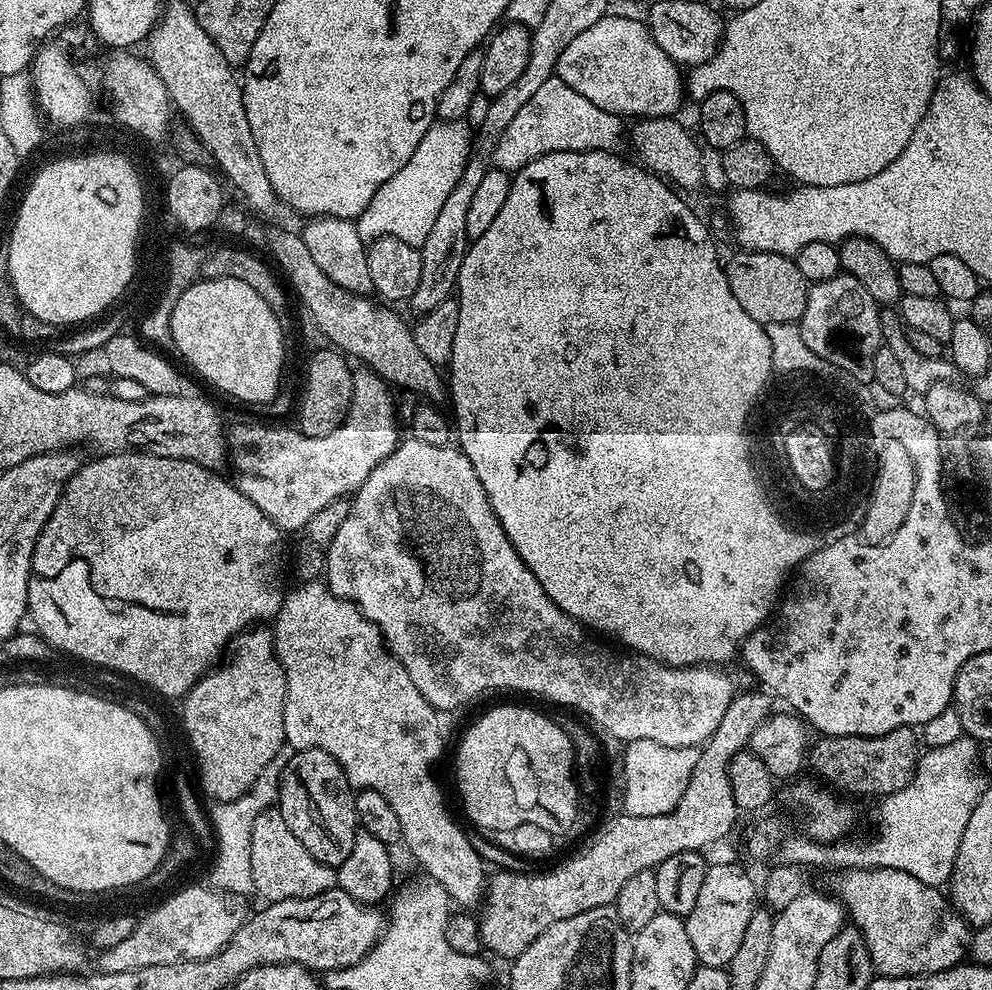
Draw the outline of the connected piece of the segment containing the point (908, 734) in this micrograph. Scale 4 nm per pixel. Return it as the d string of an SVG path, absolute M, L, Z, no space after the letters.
M900 727L882 736L821 735L809 747L807 765L833 789L851 796L892 796L912 781L920 757L920 742L913 728Z

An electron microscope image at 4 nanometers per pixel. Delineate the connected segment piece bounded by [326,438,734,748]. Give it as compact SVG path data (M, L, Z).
M411 438L401 439L396 449L366 478L366 482L351 497L350 514L342 521L342 527L334 536L326 549L326 583L338 598L350 600L360 608L360 613L384 636L384 643L406 666L406 674L410 674L414 686L430 702L430 706L441 713L451 708L460 708L471 700L479 698L483 692L492 692L495 688L509 688L512 692L529 692L532 696L541 696L544 700L553 700L556 704L565 704L565 709L579 714L581 717L589 716L596 728L605 728L622 742L629 740L645 740L646 742L662 742L662 746L675 748L694 748L703 745L718 730L718 722L722 722L722 714L726 714L726 706L730 706L734 689L732 680L716 666L689 666L686 668L673 668L661 660L649 656L633 654L628 650L611 652L603 648L596 639L586 631L583 624L579 624L570 614L566 614L548 597L546 590L542 590L542 582L534 578L534 574L522 562L518 550L506 538L506 530L498 522L494 510L490 506L490 498L486 498L486 490L482 490L482 482L478 482L478 474L474 474L474 466L470 466L470 458L456 446L429 446L427 442L418 442Z

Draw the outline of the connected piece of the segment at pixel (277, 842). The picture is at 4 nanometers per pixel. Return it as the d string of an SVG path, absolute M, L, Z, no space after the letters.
M269 806L254 818L254 834L250 838L250 874L252 875L252 887L255 895L260 895L264 902L273 904L283 900L301 900L311 896L321 896L323 892L329 892L337 887L336 869L318 862L298 838L294 838L294 833L290 831L290 826L286 826L286 818L282 818L279 807Z

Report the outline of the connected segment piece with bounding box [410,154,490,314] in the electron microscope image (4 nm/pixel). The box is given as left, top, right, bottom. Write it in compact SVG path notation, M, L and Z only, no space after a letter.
M473 155L462 172L462 178L458 180L458 186L450 190L446 203L434 221L430 234L426 234L426 242L419 245L422 258L422 270L420 281L410 298L410 305L416 314L423 314L434 310L434 306L442 306L453 295L456 287L456 279L462 270L462 258L468 252L469 239L466 234L466 213L470 211L470 201L474 198L474 190L478 190L482 178L486 178L490 160L487 155Z

